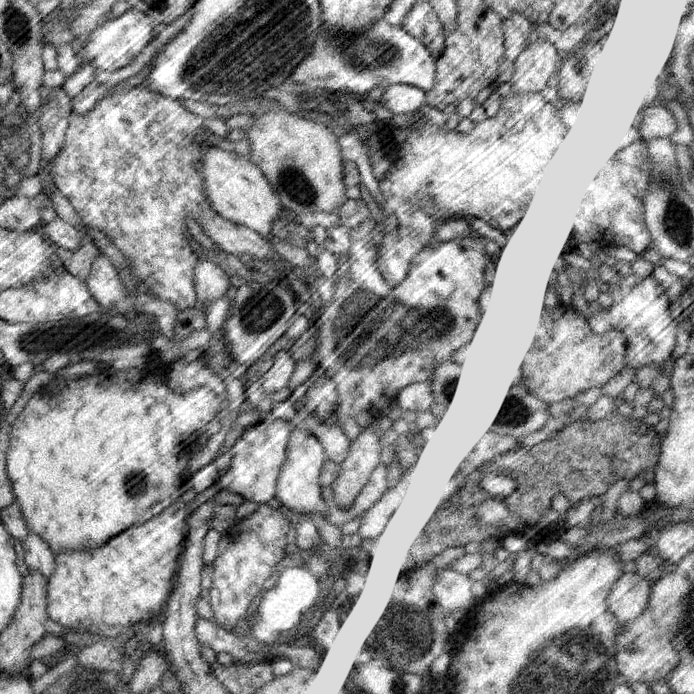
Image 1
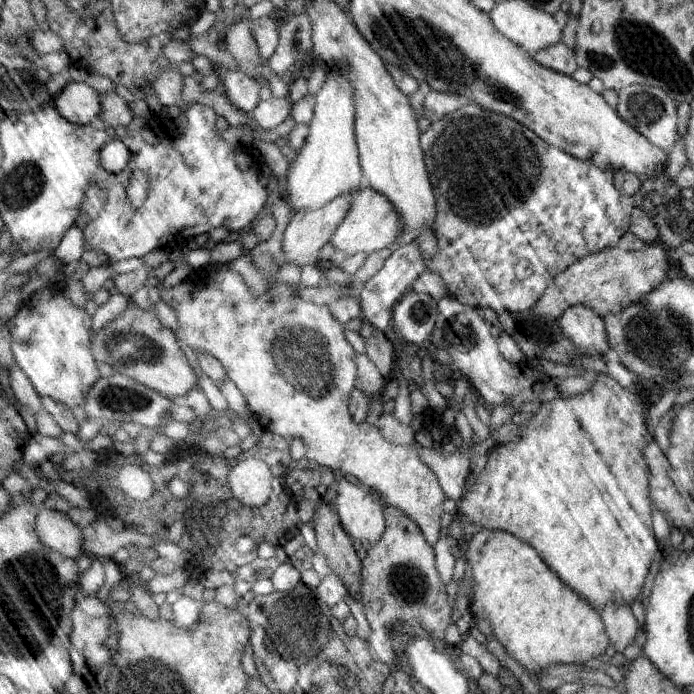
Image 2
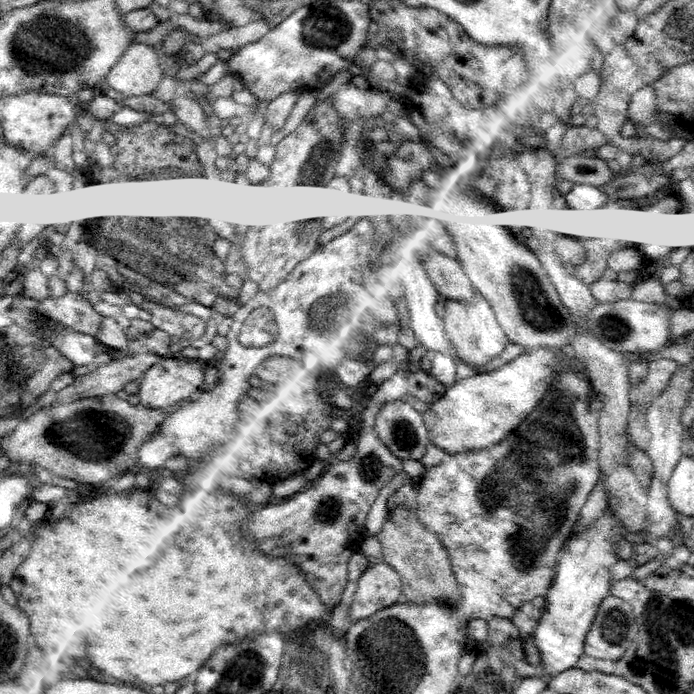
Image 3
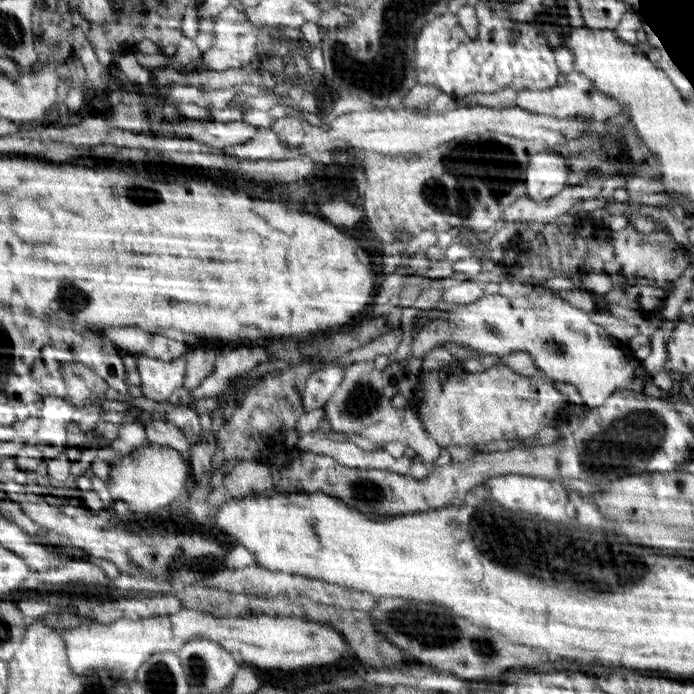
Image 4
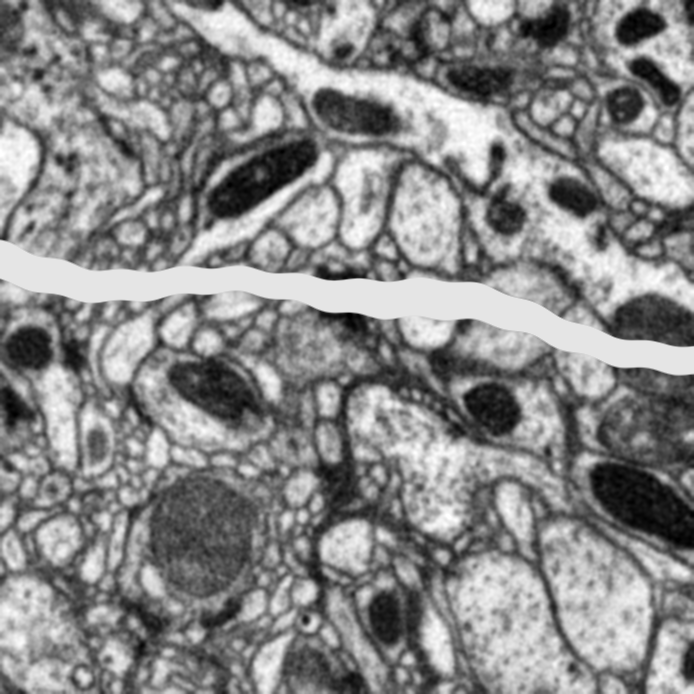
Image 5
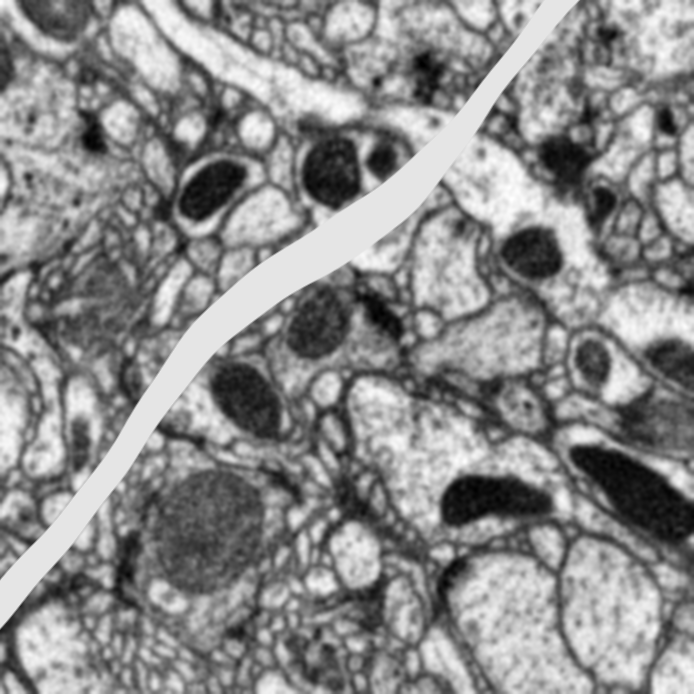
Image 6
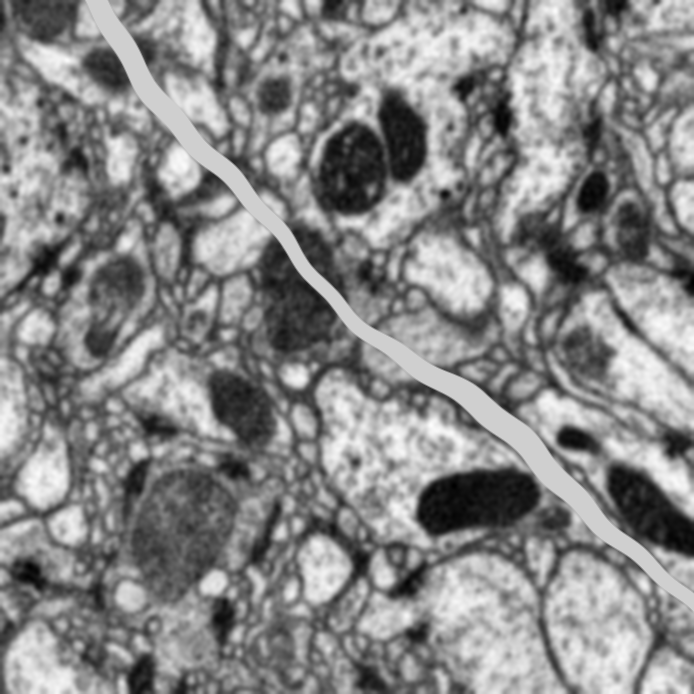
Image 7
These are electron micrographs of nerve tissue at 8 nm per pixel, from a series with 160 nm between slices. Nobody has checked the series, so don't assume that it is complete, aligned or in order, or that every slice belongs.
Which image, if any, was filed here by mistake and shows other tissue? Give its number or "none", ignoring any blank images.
4

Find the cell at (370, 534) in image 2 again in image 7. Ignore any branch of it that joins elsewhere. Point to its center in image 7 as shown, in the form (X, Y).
(326, 568)

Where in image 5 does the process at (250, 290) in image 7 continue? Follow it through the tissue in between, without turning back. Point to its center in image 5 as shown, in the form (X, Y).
(271, 251)

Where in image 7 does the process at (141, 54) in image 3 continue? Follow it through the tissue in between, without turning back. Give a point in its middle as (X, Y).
(69, 527)

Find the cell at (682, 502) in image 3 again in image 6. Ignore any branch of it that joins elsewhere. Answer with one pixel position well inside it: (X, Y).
(476, 6)

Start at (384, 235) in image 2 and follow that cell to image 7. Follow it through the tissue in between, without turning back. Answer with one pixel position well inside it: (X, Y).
(233, 246)

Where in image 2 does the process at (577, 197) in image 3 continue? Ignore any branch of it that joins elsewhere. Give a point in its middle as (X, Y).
(241, 91)

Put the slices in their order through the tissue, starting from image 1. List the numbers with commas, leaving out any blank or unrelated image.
1, 2, 3, 5, 6, 7

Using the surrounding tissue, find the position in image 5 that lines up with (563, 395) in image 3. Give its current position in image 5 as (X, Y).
(406, 122)

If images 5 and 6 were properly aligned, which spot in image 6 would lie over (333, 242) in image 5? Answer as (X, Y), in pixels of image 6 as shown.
(348, 271)

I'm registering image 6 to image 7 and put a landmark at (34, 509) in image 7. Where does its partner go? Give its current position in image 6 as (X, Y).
(32, 494)

